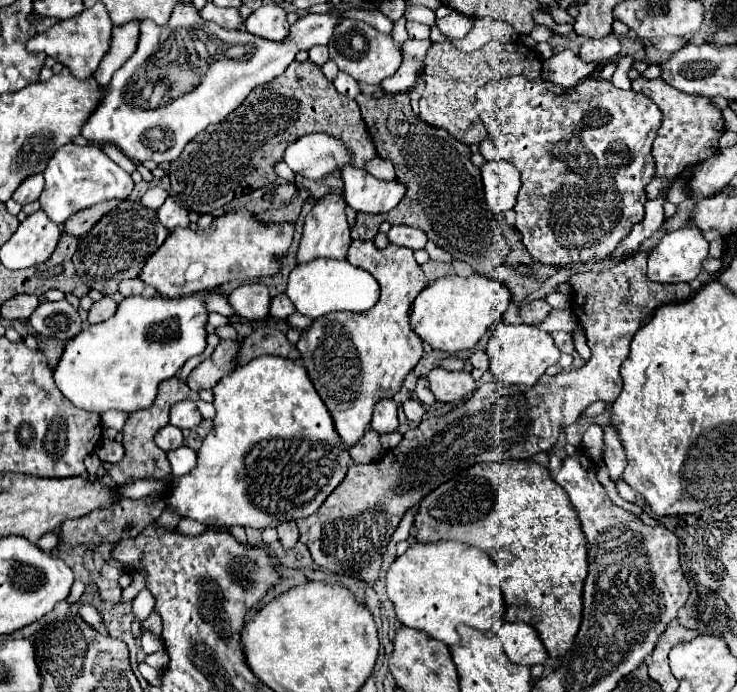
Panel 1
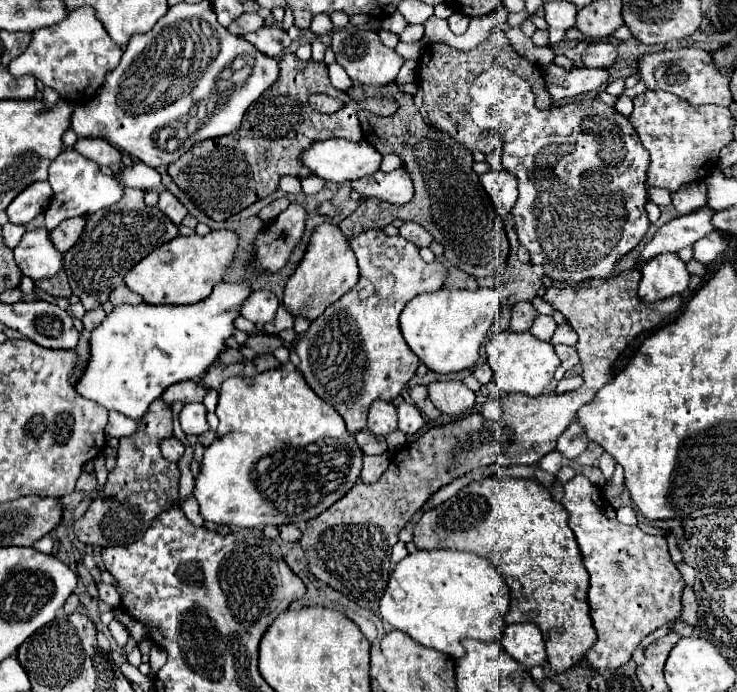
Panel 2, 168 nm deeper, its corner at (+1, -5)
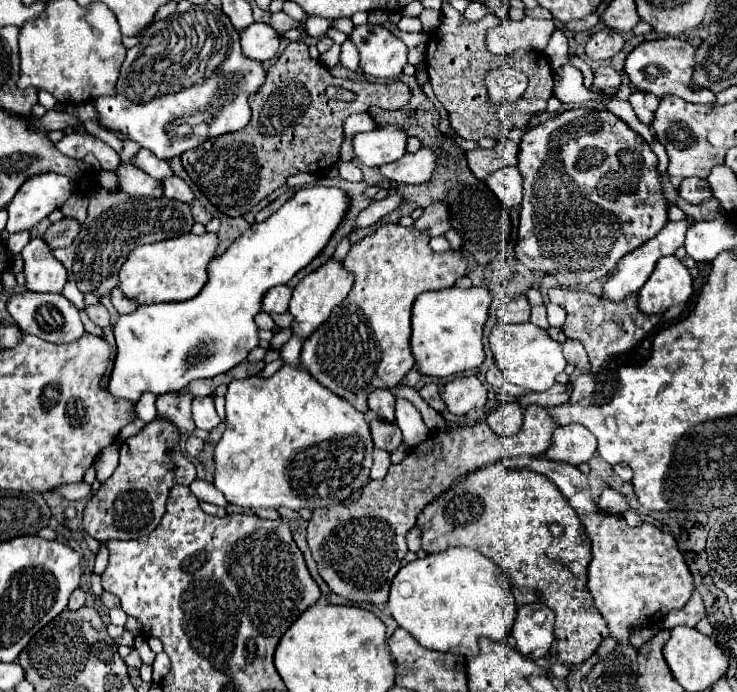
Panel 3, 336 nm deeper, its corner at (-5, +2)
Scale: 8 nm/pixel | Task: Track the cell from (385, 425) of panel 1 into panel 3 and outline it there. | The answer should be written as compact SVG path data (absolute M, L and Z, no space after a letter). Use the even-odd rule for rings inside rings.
M379 389L369 395L369 409L383 421L395 421L395 395L389 389Z

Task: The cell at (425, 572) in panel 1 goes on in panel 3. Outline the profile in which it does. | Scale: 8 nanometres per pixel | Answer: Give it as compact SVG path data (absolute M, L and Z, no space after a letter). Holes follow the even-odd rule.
M447 547L399 569L389 593L391 617L423 647L435 651L477 655L479 637L501 641L513 627L517 607L499 567L475 549Z

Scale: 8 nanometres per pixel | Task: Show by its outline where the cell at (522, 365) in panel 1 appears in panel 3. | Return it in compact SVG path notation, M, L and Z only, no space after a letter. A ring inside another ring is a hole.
M517 323L517 325L495 325L489 337L491 351L495 355L495 363L505 375L509 383L515 383L527 391L547 391L555 377L565 369L567 361L561 351L561 343L549 337L549 333L533 323Z

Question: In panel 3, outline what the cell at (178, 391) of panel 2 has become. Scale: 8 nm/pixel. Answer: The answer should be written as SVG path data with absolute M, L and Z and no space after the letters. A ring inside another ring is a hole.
M183 391L159 395L157 413L159 413L159 417L163 415L163 417L171 419L179 427L181 433L191 433L195 429L195 423L191 419L191 401L193 401L193 395L183 393Z

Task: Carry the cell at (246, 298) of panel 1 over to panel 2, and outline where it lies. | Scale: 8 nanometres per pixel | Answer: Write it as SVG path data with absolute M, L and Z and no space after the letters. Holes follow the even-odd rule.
M255 290L241 308L241 316L255 322L259 328L275 318L275 312L279 308L279 300L269 290Z

